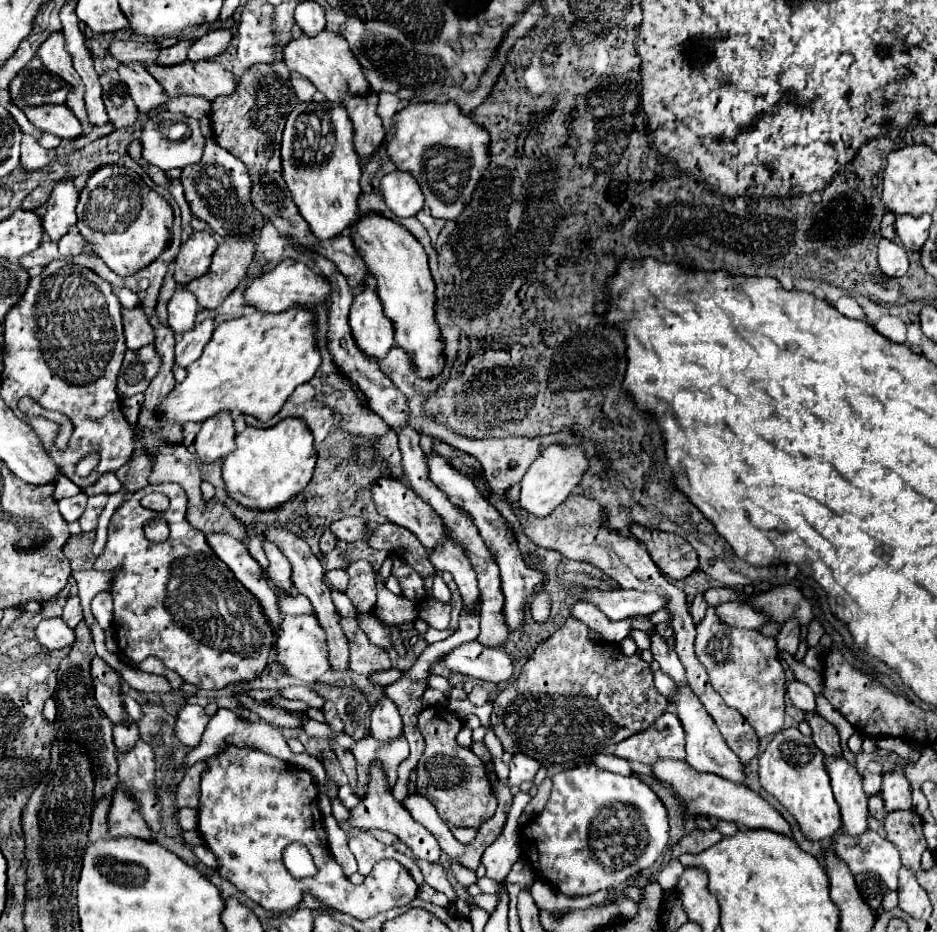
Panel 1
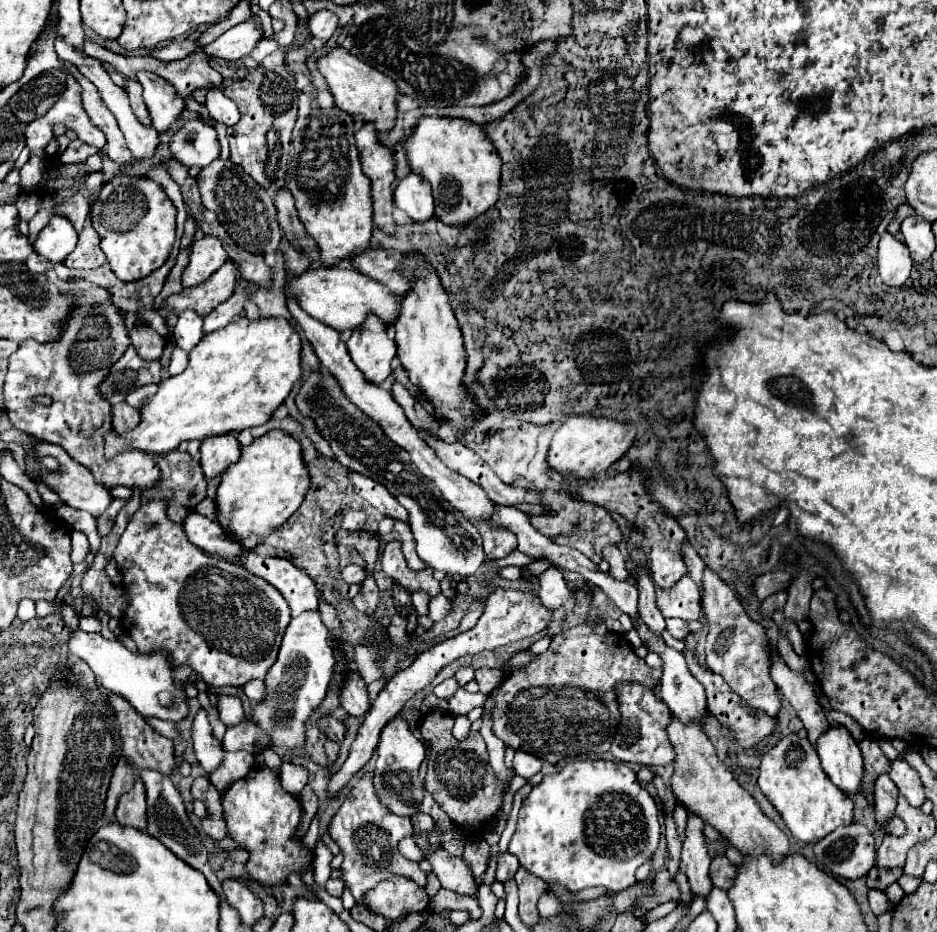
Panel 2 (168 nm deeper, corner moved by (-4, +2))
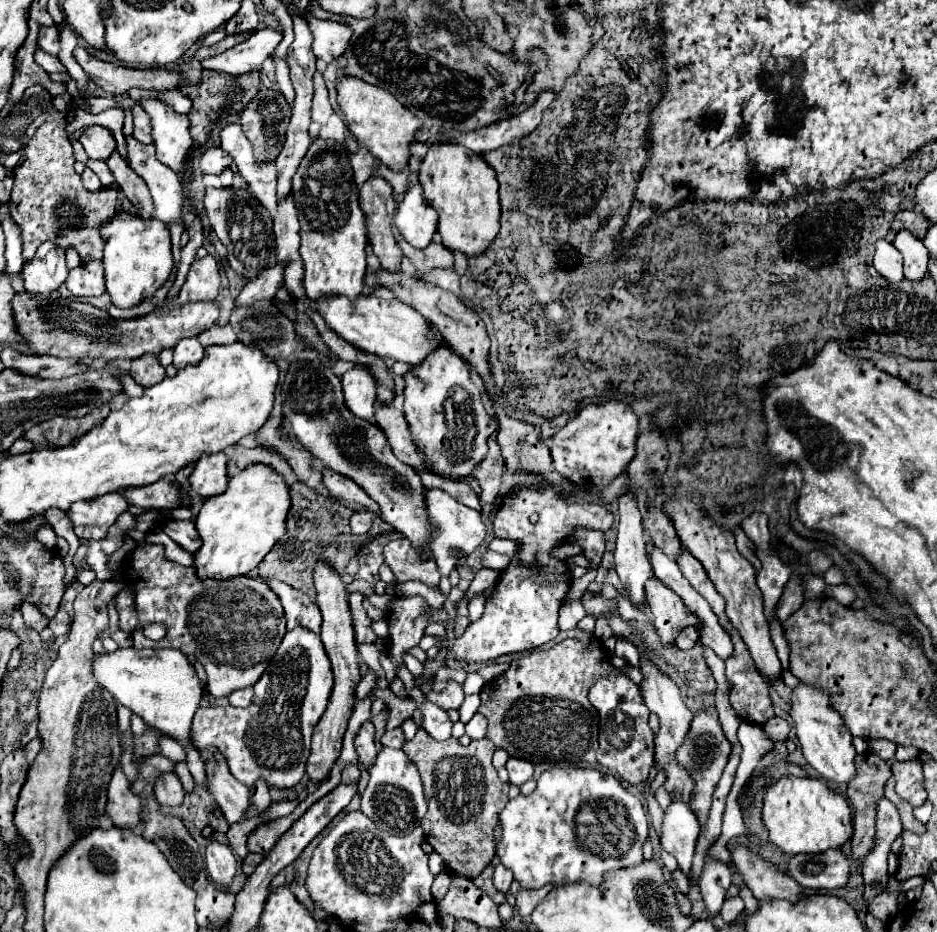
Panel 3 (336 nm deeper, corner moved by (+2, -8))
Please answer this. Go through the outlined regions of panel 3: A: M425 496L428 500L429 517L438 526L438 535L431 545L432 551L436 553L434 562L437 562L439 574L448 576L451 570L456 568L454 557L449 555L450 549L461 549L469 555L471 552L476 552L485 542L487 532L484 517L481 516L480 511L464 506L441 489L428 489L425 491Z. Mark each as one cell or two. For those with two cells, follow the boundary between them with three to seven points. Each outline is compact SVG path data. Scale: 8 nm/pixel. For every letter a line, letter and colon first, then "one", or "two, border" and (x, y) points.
A: one

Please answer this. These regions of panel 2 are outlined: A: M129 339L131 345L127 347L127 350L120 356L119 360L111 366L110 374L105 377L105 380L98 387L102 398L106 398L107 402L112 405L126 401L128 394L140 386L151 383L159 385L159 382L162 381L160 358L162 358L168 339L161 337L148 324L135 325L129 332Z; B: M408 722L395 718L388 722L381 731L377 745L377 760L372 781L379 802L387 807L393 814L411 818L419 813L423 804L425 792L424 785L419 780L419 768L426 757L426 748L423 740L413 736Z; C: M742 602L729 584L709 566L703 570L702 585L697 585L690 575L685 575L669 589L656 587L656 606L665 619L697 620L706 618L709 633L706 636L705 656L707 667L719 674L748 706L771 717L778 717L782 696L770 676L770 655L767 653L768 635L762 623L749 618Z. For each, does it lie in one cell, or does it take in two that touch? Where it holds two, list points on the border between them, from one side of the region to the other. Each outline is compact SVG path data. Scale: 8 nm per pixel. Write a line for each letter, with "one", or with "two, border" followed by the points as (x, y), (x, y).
A: two, border (132, 344), (135, 352), (146, 361), (159, 361)
B: one
C: two, border (701, 586), (701, 605), (704, 616)

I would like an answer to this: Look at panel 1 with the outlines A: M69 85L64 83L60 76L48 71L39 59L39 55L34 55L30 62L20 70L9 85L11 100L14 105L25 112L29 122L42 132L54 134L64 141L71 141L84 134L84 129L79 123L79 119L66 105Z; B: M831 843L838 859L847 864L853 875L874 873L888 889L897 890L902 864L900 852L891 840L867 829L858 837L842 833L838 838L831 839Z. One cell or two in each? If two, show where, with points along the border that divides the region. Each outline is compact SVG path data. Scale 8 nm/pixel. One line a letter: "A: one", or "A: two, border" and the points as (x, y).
A: two, border (65, 103), (43, 103), (37, 106), (25, 106), (22, 109)
B: one

